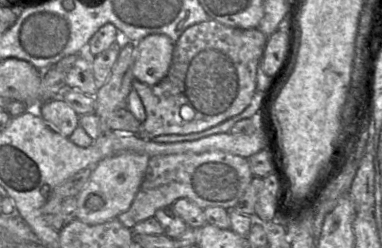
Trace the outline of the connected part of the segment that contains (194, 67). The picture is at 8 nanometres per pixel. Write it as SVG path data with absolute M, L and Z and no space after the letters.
M213 19L188 27L181 34L181 36L175 43L172 62L166 76L159 83L155 85L144 84L138 80L134 80L132 83L132 89L134 89L140 96L146 111L146 120L142 122L138 135L140 135L143 138L152 140L154 137L160 135L170 135L170 134L186 135L191 133L202 132L243 112L250 104L256 92L257 69L262 60L262 56L264 53L264 48L267 43L267 40L268 37L263 32L261 32L258 28L251 28L251 29L235 28L235 27L226 26Z

